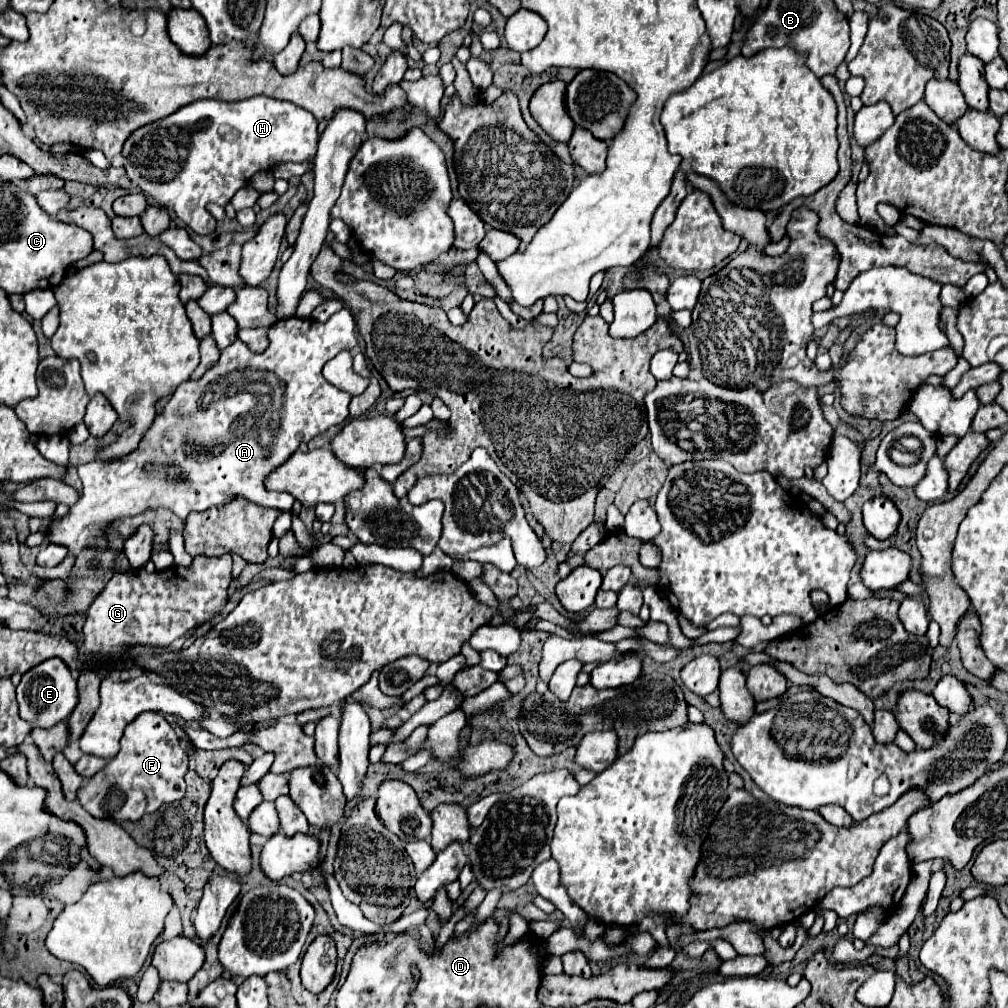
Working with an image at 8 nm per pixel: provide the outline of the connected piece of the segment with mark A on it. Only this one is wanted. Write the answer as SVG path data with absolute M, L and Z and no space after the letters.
M346 308L336 312L326 324L294 316L272 324L268 338L270 346L262 354L252 354L238 340L232 342L232 346L220 352L218 364L206 370L200 380L188 380L178 386L134 452L114 462L94 460L78 466L78 476L84 484L84 496L70 508L66 516L58 518L46 528L48 542L64 544L74 556L78 556L90 544L96 546L98 552L104 552L108 540L103 529L108 522L124 516L136 516L158 506L166 506L178 518L186 518L190 512L204 512L212 506L224 506L224 502L230 502L234 496L244 496L250 502L266 508L290 510L294 498L284 492L268 492L262 482L274 468L290 458L300 442L310 442L320 432L328 430L330 426L340 426L348 418L350 394L328 384L322 376L322 366L338 352L350 350L358 344L356 322Z

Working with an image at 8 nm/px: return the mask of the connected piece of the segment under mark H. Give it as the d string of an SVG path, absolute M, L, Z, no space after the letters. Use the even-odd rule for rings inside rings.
M254 96L242 102L222 102L222 100L198 100L174 114L146 124L124 142L122 156L128 178L156 202L172 208L176 216L186 222L196 234L204 236L214 232L216 220L206 210L208 202L226 206L232 196L250 182L250 178L260 170L272 170L282 162L306 162L316 156L318 146L318 120L304 108L290 102L274 100L268 96Z

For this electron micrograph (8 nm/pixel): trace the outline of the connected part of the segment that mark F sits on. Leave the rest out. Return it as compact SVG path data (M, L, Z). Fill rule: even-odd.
M144 712L134 722L130 722L130 726L126 726L120 752L108 760L108 764L98 770L98 774L80 786L78 802L94 818L134 822L144 814L156 812L162 804L180 800L186 792L186 770L188 756L180 746L174 728L164 720L160 712Z

